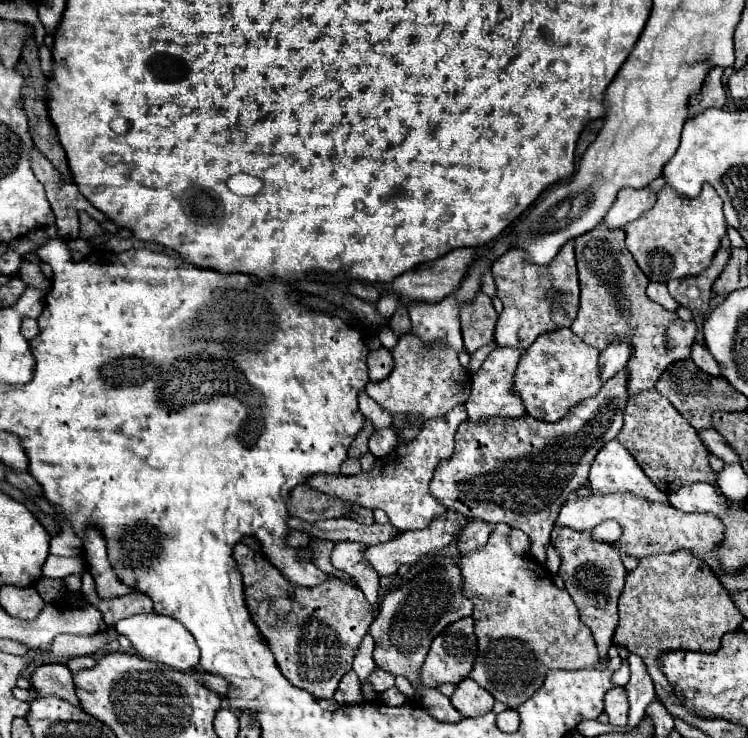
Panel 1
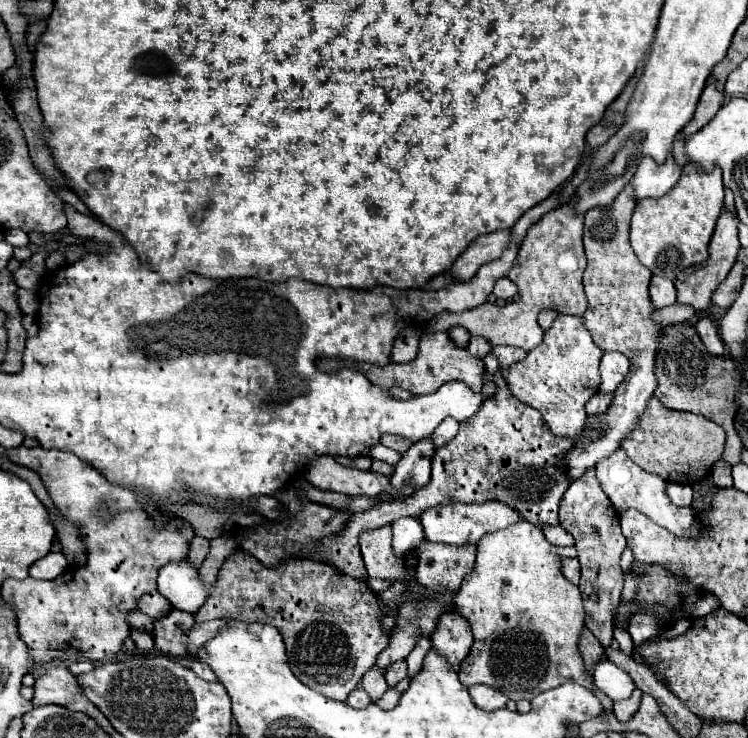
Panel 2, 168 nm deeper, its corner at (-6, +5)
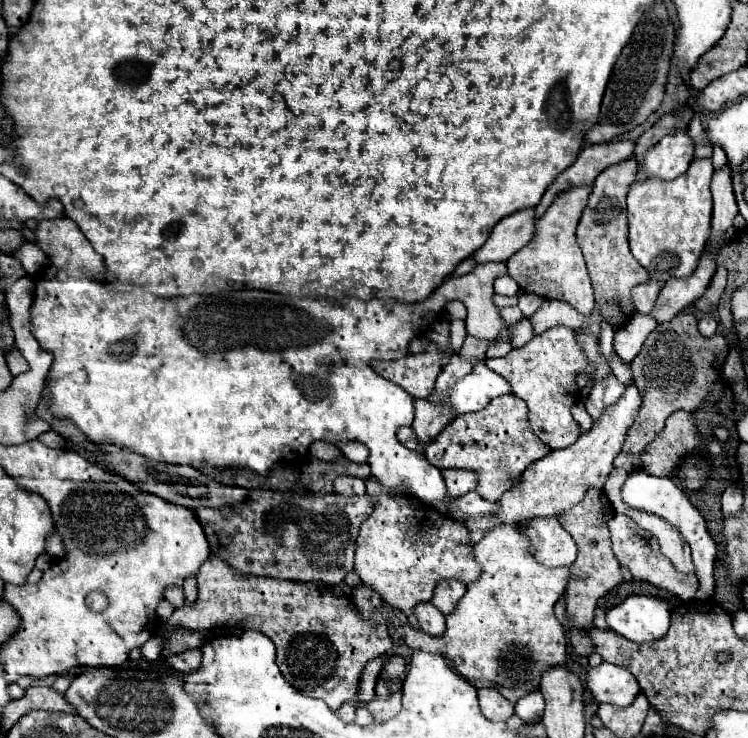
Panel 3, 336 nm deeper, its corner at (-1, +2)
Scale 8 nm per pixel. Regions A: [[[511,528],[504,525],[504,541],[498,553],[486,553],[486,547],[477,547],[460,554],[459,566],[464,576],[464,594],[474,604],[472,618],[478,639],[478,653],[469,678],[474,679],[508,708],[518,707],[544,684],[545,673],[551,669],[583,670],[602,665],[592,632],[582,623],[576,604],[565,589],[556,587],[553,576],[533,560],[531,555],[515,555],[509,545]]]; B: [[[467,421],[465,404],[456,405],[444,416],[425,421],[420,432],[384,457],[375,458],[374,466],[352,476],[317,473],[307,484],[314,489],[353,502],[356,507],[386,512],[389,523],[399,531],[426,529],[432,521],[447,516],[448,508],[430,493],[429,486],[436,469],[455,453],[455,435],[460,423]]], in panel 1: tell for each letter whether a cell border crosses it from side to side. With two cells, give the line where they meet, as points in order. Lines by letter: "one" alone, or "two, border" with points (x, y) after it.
A: one
B: one

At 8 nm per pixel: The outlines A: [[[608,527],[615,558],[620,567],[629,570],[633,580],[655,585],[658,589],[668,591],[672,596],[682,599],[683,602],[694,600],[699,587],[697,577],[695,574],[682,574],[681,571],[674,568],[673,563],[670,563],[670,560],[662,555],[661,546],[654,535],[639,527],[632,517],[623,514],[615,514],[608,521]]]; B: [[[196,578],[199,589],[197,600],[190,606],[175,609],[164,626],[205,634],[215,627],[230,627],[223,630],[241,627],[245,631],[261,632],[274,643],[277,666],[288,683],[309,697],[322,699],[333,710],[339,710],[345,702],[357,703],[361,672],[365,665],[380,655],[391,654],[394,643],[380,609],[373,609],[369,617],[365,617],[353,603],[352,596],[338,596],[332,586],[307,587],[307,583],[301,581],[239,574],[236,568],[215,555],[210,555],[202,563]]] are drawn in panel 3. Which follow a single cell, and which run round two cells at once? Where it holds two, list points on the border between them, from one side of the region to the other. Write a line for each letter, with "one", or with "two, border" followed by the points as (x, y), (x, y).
A: one
B: one

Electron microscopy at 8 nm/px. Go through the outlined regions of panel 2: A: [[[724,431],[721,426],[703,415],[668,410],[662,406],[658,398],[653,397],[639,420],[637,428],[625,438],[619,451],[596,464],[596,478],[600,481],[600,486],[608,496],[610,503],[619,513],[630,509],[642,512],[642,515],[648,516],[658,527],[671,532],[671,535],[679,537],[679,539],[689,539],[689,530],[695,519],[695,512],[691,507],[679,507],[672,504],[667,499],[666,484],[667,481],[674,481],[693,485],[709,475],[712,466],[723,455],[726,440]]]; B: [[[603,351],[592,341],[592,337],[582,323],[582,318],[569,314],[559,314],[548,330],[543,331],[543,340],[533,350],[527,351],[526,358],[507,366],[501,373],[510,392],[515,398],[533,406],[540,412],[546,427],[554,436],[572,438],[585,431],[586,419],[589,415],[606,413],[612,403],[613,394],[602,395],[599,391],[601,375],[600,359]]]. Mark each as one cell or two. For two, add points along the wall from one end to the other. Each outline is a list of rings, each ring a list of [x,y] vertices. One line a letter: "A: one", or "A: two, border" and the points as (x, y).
A: two, border (621, 446), (623, 451), (638, 466), (659, 475), (666, 481)
B: two, border (598, 390), (584, 405), (585, 411), (589, 414)

